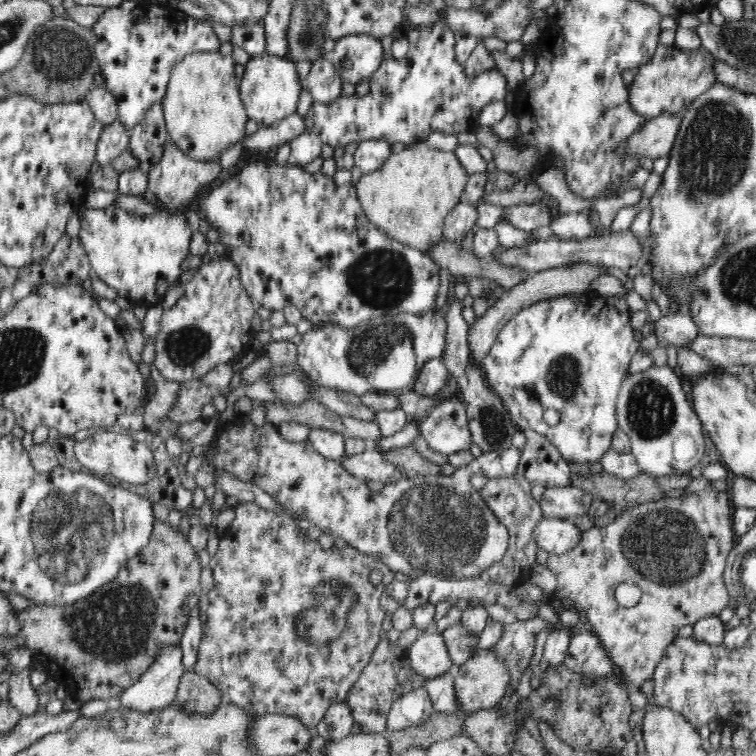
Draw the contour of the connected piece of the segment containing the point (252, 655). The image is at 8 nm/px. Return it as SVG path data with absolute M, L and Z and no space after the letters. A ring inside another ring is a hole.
M240 502L234 511L236 511L236 516L234 516L232 524L219 534L219 547L209 561L214 584L208 591L208 619L206 627L203 628L202 643L198 648L198 660L196 660L194 672L202 676L206 675L206 678L218 687L225 700L234 703L246 714L254 717L272 713L295 716L301 720L307 730L316 734L316 726L325 715L327 708L337 702L345 702L348 691L358 680L362 669L370 662L372 653L380 640L380 632L382 632L382 624L385 619L385 612L380 607L379 599L385 591L386 584L380 582L373 585L369 581L370 571L374 570L376 560L350 544L346 544L341 549L333 546L327 550L320 546L314 546L315 542L309 540L306 533L300 531L298 524L293 519L276 511L268 511L256 503ZM316 554L320 560L320 570L318 572L300 572L298 564L302 566L302 562L306 562L310 556L316 556Z

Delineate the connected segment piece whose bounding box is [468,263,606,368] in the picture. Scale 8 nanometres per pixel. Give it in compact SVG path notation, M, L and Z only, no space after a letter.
M574 263L573 265L562 265L561 267L552 267L546 270L530 275L521 283L514 285L511 289L504 291L498 296L498 299L491 307L488 307L485 314L469 326L468 330L468 349L472 363L476 367L481 366L482 360L489 356L491 347L494 345L498 333L502 331L504 325L519 311L528 305L534 304L540 299L549 299L554 295L563 295L569 292L586 292L587 286L604 274L606 266L594 263Z

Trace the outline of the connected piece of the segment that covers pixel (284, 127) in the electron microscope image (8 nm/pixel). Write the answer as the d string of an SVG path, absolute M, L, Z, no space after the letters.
M294 113L270 127L259 130L242 142L242 150L248 153L275 152L283 144L290 144L296 136L303 134L306 128L304 116Z

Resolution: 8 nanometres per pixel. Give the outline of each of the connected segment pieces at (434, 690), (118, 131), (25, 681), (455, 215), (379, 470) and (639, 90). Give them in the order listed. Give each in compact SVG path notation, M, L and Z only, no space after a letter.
M445 672L442 676L427 679L424 686L428 689L430 699L434 703L434 712L454 712L460 717L468 716L455 702L454 681L454 676L450 672Z
M120 119L103 127L96 148L96 161L100 166L108 165L128 151L130 130L127 129Z
M24 668L20 672L13 672L8 683L8 700L15 706L22 716L36 714L38 706L38 694L32 686L30 675L34 668Z
M462 200L444 218L442 234L446 240L461 245L466 234L476 229L476 222L476 205Z
M376 449L364 450L352 456L344 454L338 461L346 473L362 482L376 481L388 485L402 479L394 464L385 462L383 453Z
M659 44L652 58L636 68L632 84L627 85L630 105L646 120L656 118L662 113L681 114L716 80L712 54L703 46L684 50L675 44L671 46Z

